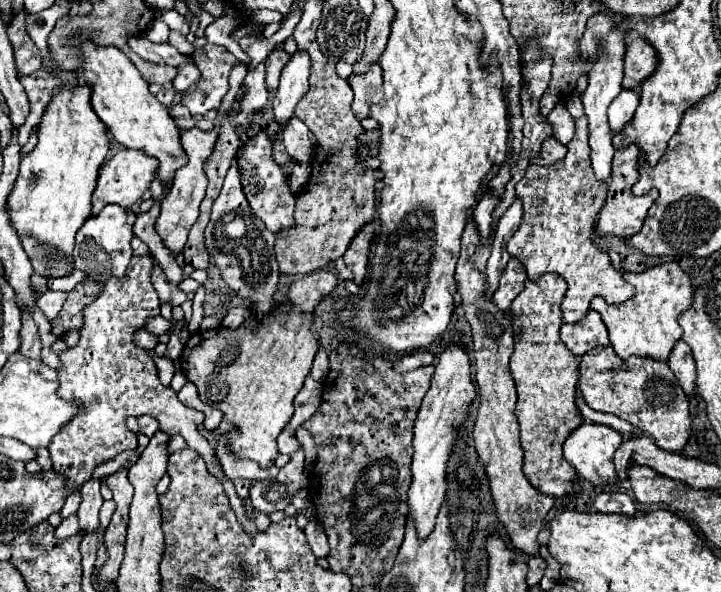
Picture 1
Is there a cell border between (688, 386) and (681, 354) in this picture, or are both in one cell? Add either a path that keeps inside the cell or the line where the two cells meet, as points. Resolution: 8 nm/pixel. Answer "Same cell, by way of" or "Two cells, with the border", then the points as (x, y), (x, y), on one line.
Same cell, by way of (676, 363)

